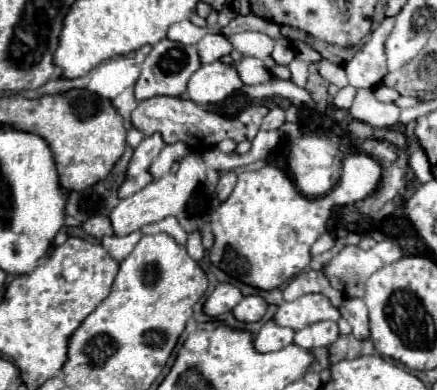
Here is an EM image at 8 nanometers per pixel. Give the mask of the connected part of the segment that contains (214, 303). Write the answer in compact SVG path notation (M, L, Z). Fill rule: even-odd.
M224 282L224 284L218 284L216 290L210 294L210 298L204 304L204 312L212 318L218 318L220 314L232 310L240 300L242 300L240 288Z

